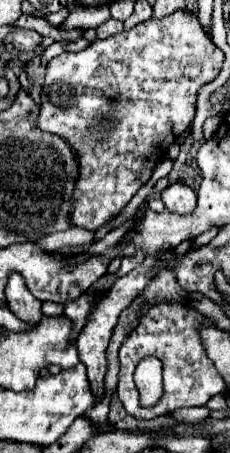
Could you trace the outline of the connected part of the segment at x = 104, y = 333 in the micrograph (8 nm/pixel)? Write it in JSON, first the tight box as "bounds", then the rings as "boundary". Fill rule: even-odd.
{"bounds":[77,254,159,400],"boundary":[[[147,254],[145,260],[135,268],[131,270],[129,274],[121,276],[113,288],[107,292],[107,296],[95,304],[95,310],[89,318],[89,322],[85,324],[85,328],[81,330],[79,338],[77,338],[77,352],[79,352],[79,360],[85,364],[87,368],[87,378],[91,382],[91,390],[95,394],[95,400],[101,400],[105,396],[105,372],[107,372],[107,358],[105,358],[105,352],[107,352],[107,344],[111,340],[111,332],[117,324],[117,318],[119,318],[119,312],[123,312],[123,308],[127,308],[131,304],[131,300],[135,300],[135,296],[139,296],[139,292],[143,292],[143,288],[147,288],[147,284],[151,282],[151,276],[155,276],[157,272],[151,272],[151,268],[155,268],[155,264],[159,264],[159,260],[155,260],[153,254]]]}

